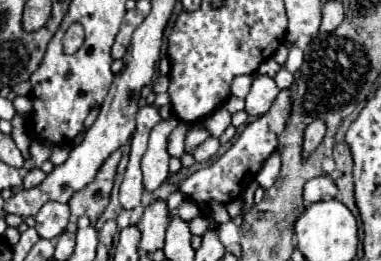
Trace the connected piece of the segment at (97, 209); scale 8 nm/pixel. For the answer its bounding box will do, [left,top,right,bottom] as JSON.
[65,150,121,232]

